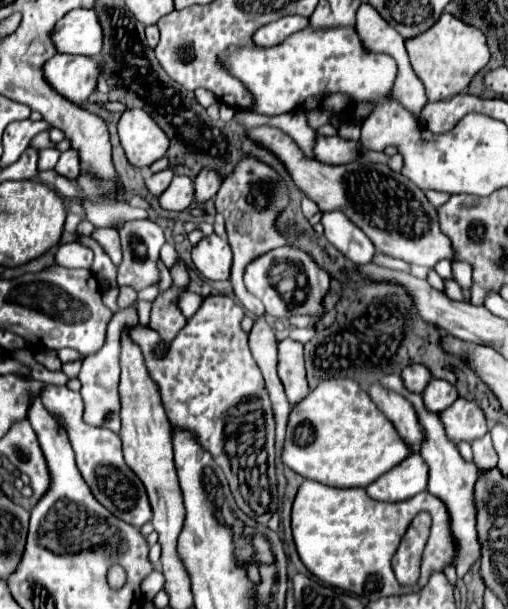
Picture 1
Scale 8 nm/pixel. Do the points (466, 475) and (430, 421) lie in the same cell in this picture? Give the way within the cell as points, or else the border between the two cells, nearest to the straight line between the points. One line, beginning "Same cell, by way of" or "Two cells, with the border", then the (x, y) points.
Same cell, by way of (445, 448)

